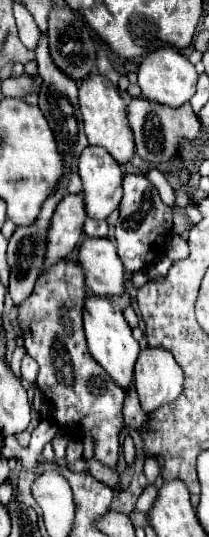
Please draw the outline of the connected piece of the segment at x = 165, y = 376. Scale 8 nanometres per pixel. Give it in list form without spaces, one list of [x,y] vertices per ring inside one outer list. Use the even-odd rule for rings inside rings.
[[[144,348],[136,362],[136,390],[146,412],[158,410],[182,392],[184,374],[174,356],[164,348]]]

